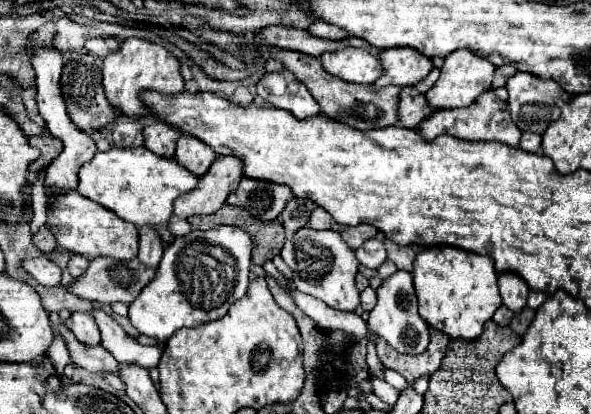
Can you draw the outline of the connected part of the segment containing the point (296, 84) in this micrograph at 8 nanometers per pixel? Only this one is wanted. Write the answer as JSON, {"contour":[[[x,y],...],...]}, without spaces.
{"contour":[[[280,71],[280,75],[288,83],[286,91],[282,95],[268,93],[266,87],[264,87],[264,83],[258,83],[258,95],[262,99],[266,99],[270,105],[274,105],[278,109],[290,111],[298,119],[320,115],[320,105],[314,101],[314,97],[310,95],[310,91],[290,71]]]}

